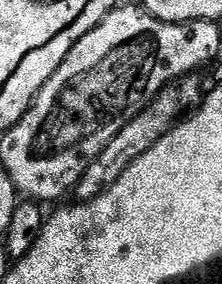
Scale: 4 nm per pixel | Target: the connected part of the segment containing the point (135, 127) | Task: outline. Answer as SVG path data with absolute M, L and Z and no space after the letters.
M193 74L172 80L148 103L142 114L138 114L129 124L122 126L122 130L109 142L106 150L102 150L102 154L98 154L94 162L90 162L86 174L82 174L82 178L76 183L75 199L87 202L101 196L107 188L114 186L114 182L118 182L118 178L122 178L122 174L131 164L142 158L142 154L146 154L146 150L150 150L162 138L166 138L166 134L173 132L176 125L193 116L204 104L206 95L205 89L200 89L200 78L199 75Z

